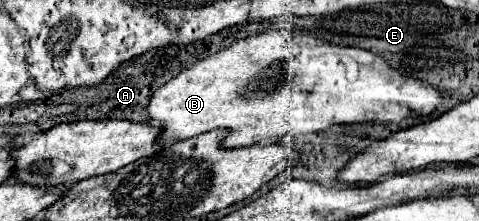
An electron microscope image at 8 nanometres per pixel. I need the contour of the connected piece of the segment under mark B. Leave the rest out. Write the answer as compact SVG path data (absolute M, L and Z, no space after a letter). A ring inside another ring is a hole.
M268 30L268 32L260 32L256 36L248 36L244 40L238 40L234 42L230 48L224 48L222 52L210 56L210 58L204 58L200 60L200 64L194 64L192 68L186 68L182 70L176 78L172 78L168 84L164 84L162 88L158 88L154 92L154 96L150 98L150 104L148 104L148 114L150 114L150 120L156 120L160 122L160 126L164 128L162 132L162 142L164 140L184 140L184 138L192 138L196 134L204 134L208 130L214 130L214 128L228 128L230 130L230 136L222 142L226 148L240 148L240 146L254 146L254 144L260 144L260 142L268 142L268 140L276 140L278 136L294 136L294 134L312 134L312 132L324 132L326 128L330 128L332 124L370 124L370 122L398 122L398 120L404 120L406 116L430 116L434 112L438 112L440 108L440 100L446 96L448 92L436 88L436 86L430 86L428 82L422 82L422 80L416 80L412 76L406 76L406 74L400 74L397 69L392 68L390 64L380 57L372 54L372 52L366 52L366 50L360 50L360 48L354 48L350 50L350 46L338 46L338 44L330 44L330 42L318 42L314 38L308 38L306 34L298 34L298 32L288 32L288 30Z

